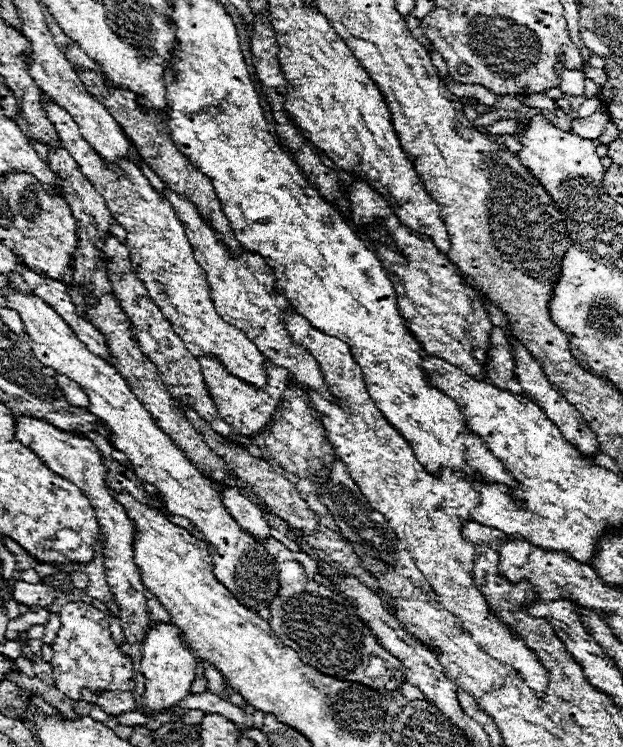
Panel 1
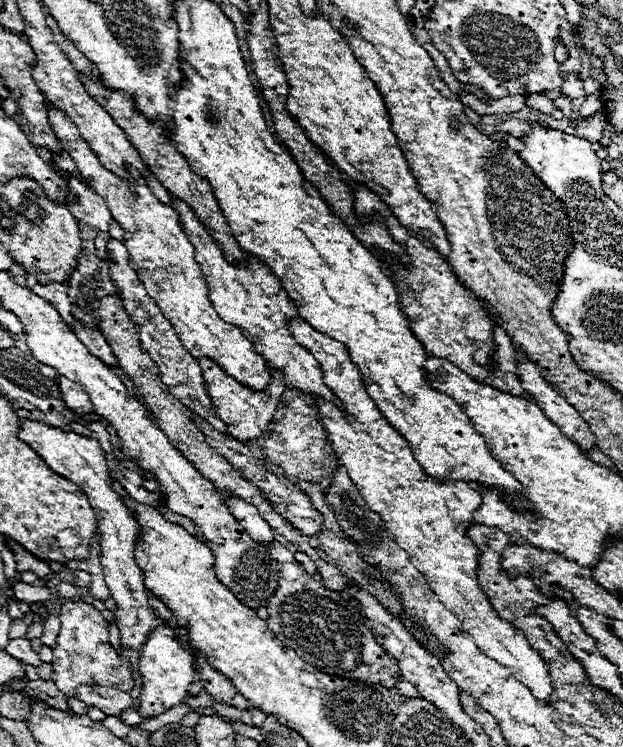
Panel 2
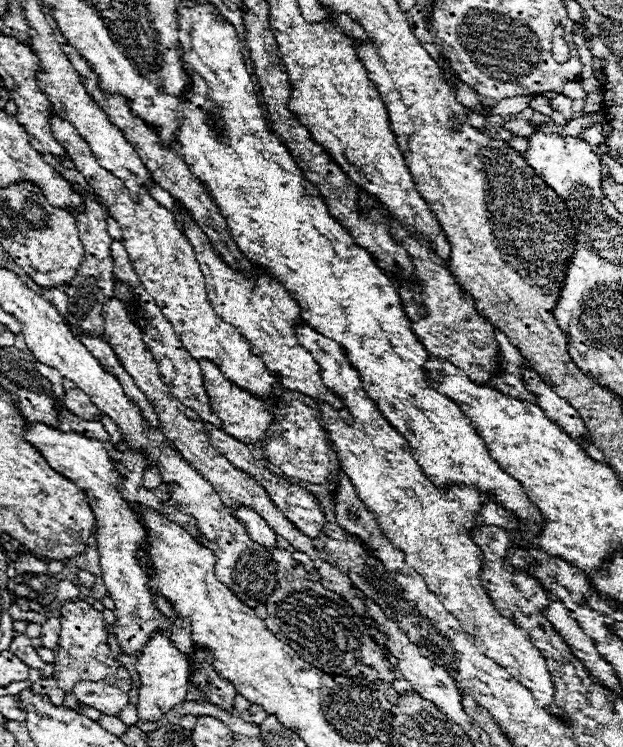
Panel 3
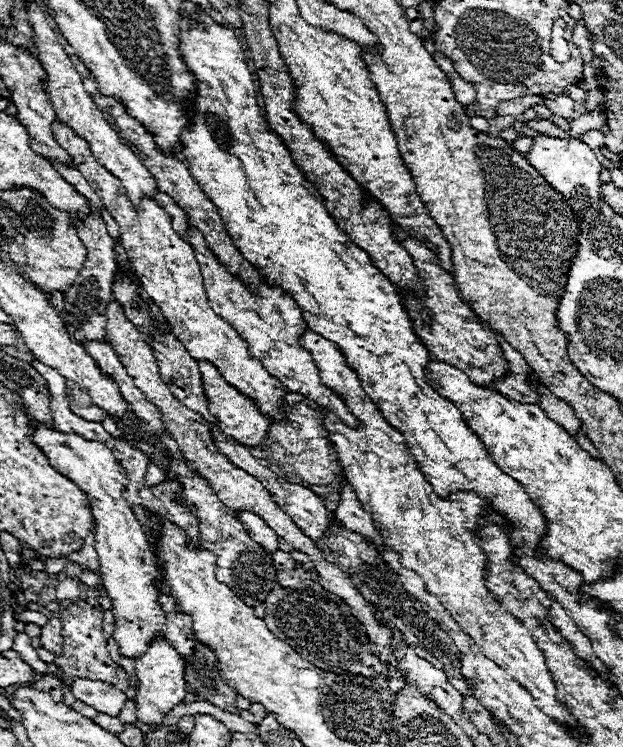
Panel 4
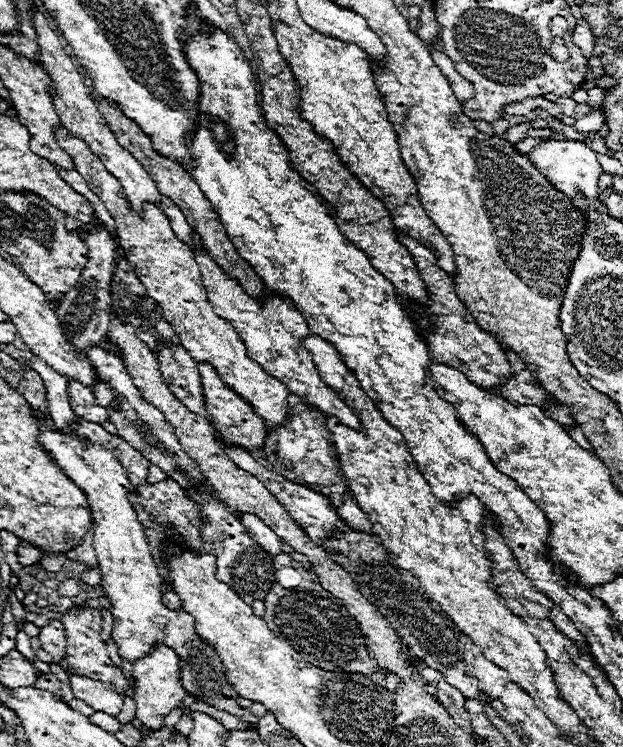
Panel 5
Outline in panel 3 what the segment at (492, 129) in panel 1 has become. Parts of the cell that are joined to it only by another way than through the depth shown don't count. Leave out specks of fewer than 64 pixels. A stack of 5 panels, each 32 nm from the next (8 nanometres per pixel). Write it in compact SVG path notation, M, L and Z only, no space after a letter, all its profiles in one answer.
M510 120L510 122L506 122L504 126L502 126L504 130L510 130L514 136L518 136L518 138L524 138L524 136L530 136L532 132L534 132L534 126L530 126L526 120Z

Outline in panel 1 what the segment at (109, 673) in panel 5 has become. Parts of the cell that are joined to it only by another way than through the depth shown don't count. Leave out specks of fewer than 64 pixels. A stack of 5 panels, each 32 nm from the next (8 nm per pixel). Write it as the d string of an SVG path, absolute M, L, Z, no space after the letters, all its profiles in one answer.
M68 602L62 606L58 616L62 628L52 644L54 658L50 660L50 664L54 668L54 682L60 692L64 692L72 700L78 700L82 688L88 688L90 692L100 690L132 692L136 688L134 664L130 656L124 654L118 644L114 644L110 636L108 616L102 610L84 602Z

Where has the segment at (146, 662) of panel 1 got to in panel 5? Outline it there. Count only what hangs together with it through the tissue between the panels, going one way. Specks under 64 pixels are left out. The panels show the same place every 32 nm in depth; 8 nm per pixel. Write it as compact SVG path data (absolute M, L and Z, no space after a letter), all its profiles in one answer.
M156 644L144 658L138 658L134 662L134 670L132 670L132 676L136 678L136 684L134 684L134 702L136 702L136 718L150 730L158 730L164 726L164 716L174 710L176 706L182 704L184 696L186 696L186 690L180 682L180 656L168 648L166 644Z

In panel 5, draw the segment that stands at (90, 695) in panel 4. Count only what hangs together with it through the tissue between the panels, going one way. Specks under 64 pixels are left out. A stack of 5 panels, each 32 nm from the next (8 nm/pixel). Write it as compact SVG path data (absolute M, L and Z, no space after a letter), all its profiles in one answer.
M70 676L70 686L74 698L84 700L98 712L106 712L110 716L118 716L124 704L124 694L116 690L108 690L100 680L90 680L86 676Z

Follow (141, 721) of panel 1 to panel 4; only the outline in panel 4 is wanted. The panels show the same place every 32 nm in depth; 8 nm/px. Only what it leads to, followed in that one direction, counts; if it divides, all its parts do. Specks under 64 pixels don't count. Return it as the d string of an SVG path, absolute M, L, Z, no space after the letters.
M128 700L126 706L122 708L122 712L118 714L118 718L120 718L122 724L134 724L134 722L138 720L138 718L136 718L136 704L134 704L132 700Z

